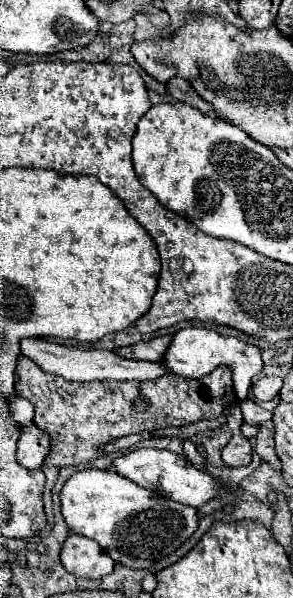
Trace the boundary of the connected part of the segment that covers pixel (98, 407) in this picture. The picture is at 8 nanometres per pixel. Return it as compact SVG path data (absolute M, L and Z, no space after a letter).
M20 356L16 364L18 396L34 404L34 424L50 436L46 466L78 466L98 458L98 446L114 438L154 432L170 426L186 426L198 420L218 418L236 400L228 366L218 366L200 380L186 380L164 374L138 384L128 382L70 382L42 372L30 358Z

